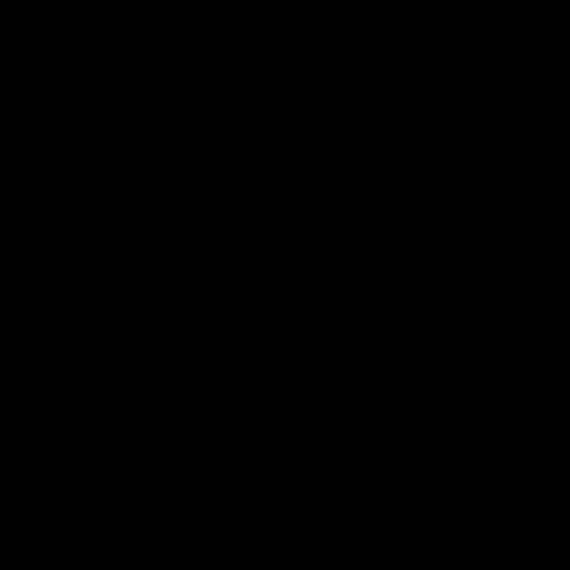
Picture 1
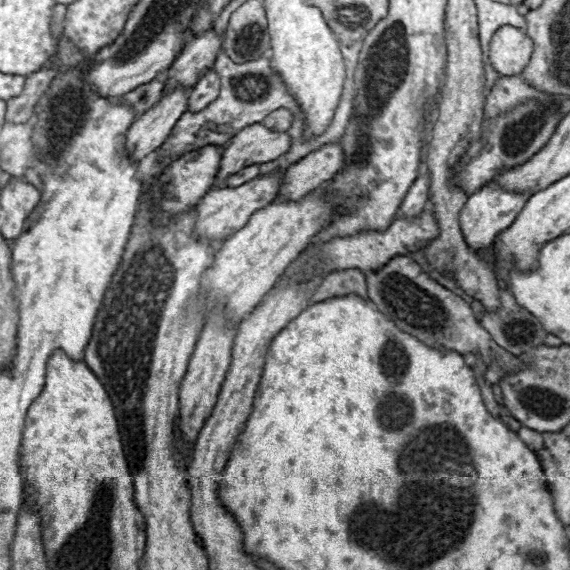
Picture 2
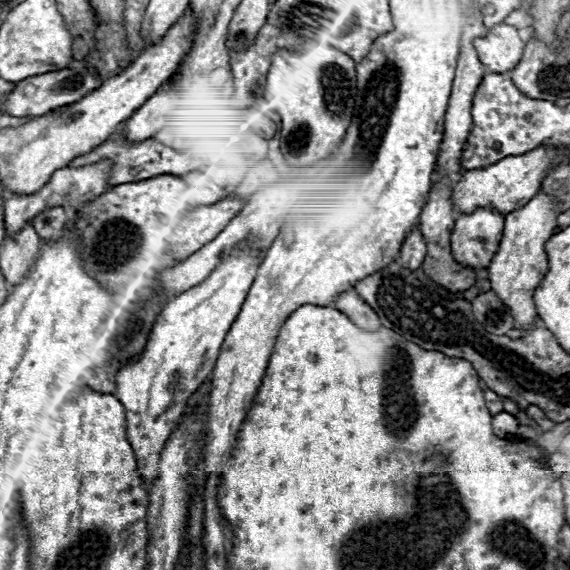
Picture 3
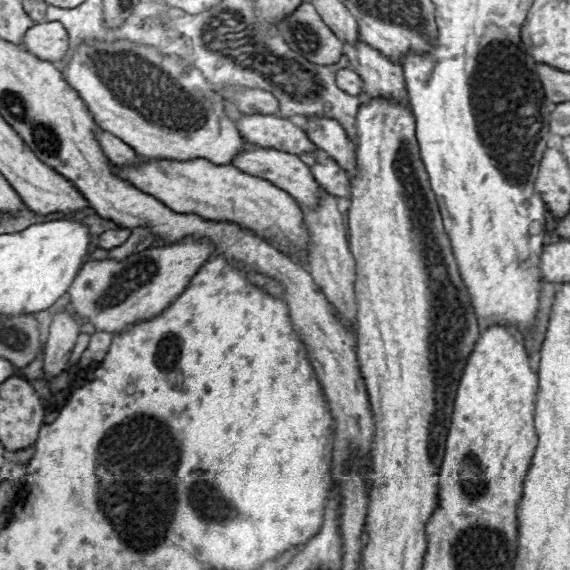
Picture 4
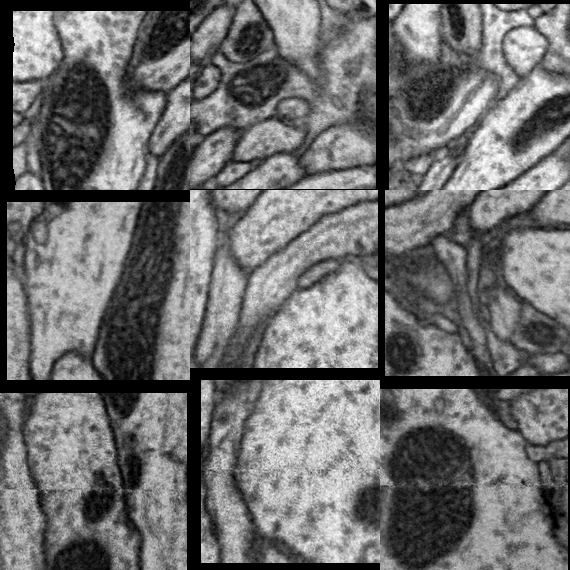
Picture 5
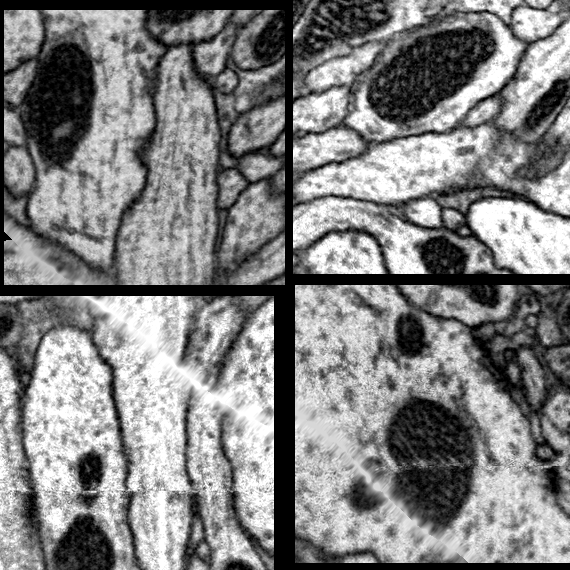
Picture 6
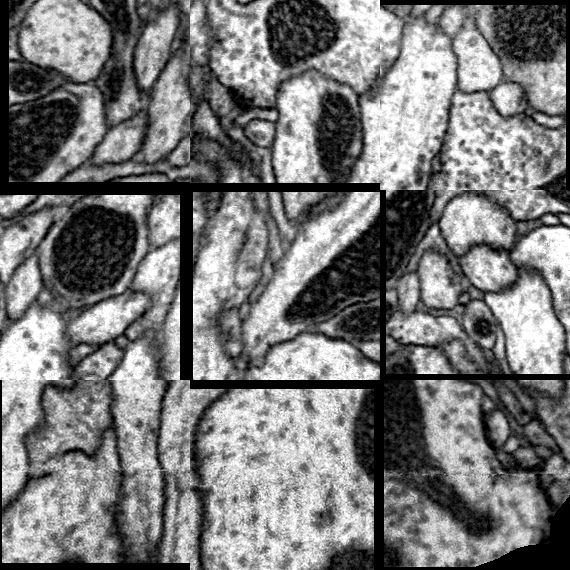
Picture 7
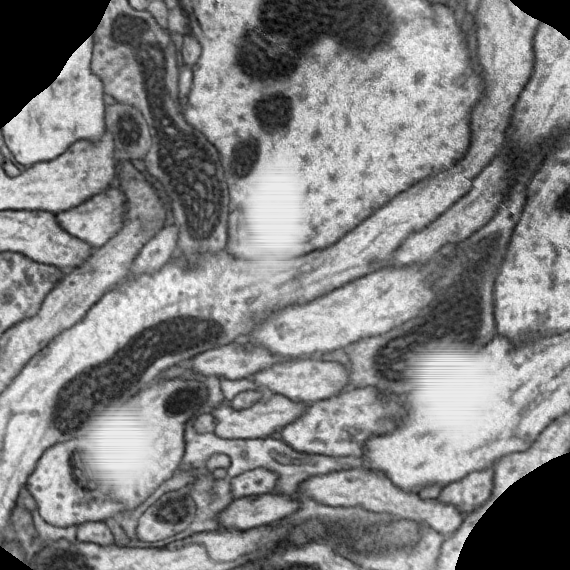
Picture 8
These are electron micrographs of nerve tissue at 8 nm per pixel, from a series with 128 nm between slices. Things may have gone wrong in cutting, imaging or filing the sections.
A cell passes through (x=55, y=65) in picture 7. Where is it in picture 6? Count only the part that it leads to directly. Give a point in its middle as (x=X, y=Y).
(x=12, y=33)

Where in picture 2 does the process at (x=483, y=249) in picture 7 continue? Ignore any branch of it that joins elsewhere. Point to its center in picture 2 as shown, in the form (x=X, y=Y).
(x=488, y=213)

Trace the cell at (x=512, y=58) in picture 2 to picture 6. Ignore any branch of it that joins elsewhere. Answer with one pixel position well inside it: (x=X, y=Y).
(x=527, y=24)

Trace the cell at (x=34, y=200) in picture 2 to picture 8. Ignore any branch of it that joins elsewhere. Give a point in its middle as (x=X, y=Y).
(x=473, y=490)

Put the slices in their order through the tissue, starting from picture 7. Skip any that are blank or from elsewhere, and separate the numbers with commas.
7, 3, 8, 2, 5, 4, 6

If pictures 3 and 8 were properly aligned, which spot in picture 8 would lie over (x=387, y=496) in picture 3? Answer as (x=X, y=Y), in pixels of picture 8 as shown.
(x=332, y=51)

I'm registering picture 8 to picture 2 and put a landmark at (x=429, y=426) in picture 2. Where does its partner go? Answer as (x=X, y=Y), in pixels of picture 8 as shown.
(x=250, y=87)

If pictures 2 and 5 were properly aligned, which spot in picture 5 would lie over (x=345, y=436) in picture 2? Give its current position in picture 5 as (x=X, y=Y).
(x=355, y=428)

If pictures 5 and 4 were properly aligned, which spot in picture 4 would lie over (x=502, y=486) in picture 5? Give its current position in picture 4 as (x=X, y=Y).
(x=64, y=478)

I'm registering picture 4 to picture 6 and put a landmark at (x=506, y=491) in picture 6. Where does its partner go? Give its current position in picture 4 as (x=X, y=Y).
(x=68, y=502)

